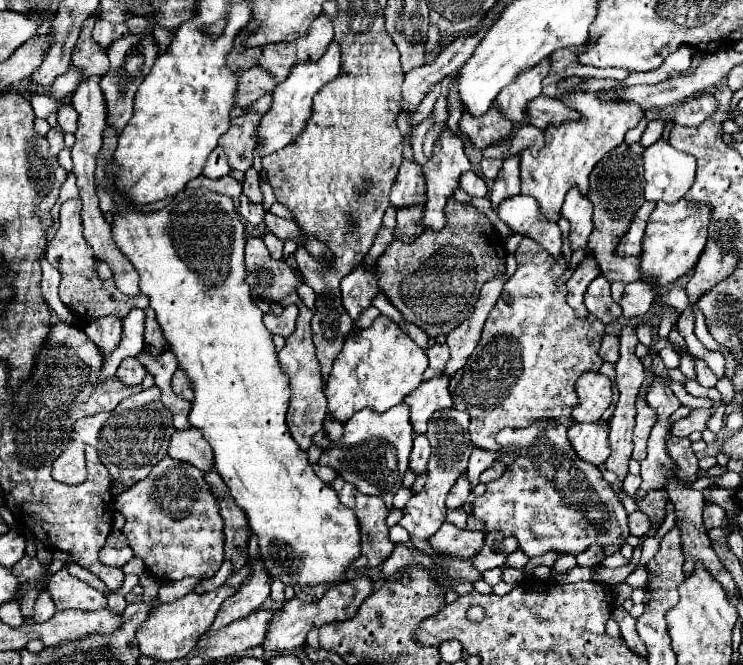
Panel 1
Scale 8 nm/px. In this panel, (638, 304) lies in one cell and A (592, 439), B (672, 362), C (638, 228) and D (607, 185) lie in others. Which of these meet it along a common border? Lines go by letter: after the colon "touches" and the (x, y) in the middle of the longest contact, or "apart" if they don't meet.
A: apart
B: apart
C: apart
D: touches (634, 282)

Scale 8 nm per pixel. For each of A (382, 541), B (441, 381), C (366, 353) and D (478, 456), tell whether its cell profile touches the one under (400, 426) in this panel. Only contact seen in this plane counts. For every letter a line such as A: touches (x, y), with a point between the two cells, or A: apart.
A: touches (358, 489)
B: touches (409, 416)
C: touches (373, 409)
D: apart

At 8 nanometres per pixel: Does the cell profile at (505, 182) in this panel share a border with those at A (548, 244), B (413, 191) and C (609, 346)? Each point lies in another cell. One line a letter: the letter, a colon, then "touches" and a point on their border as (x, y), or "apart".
A: touches (505, 198)
B: apart
C: apart

